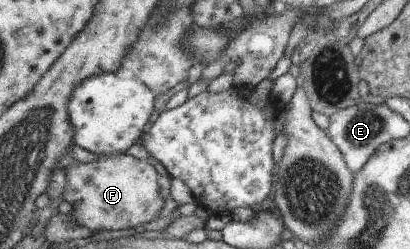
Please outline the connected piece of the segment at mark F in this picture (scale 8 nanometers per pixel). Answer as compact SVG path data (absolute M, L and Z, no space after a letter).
M129 154L101 157L98 161L65 168L66 187L63 198L73 207L72 217L76 223L90 227L90 229L132 229L138 225L154 220L158 211L161 209L164 200L158 195L158 183L156 178L159 176L150 163L135 159Z

